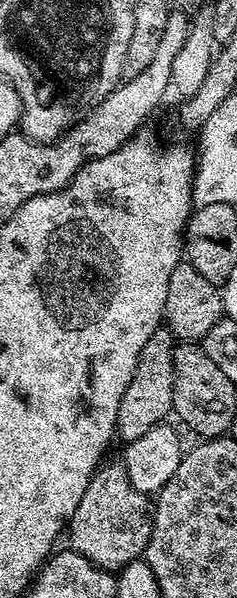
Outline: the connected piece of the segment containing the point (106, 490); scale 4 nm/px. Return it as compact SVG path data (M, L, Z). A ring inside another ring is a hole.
M122 464L106 465L96 469L89 487L85 487L85 495L81 495L81 503L77 503L77 511L73 511L69 545L97 568L118 571L146 554L155 518L152 498L129 483Z

